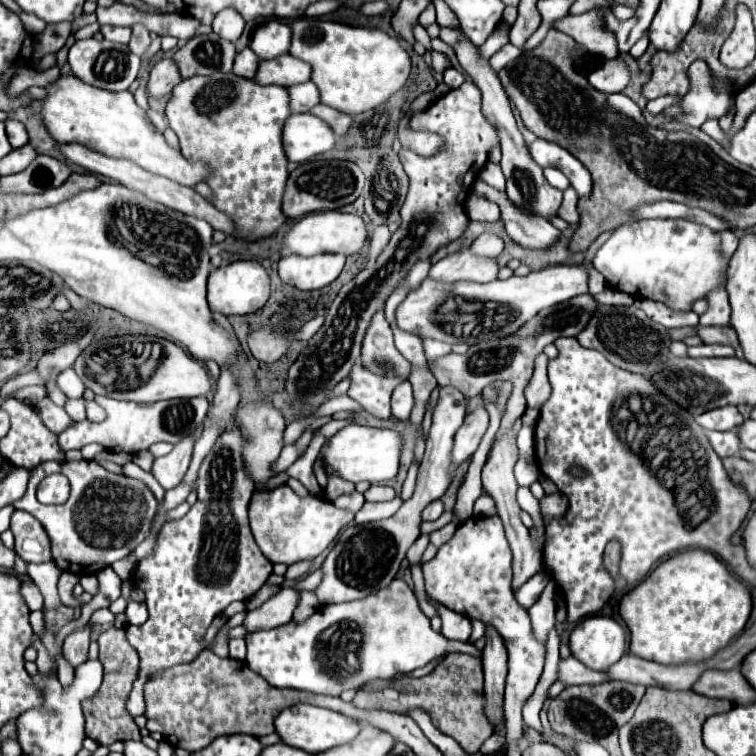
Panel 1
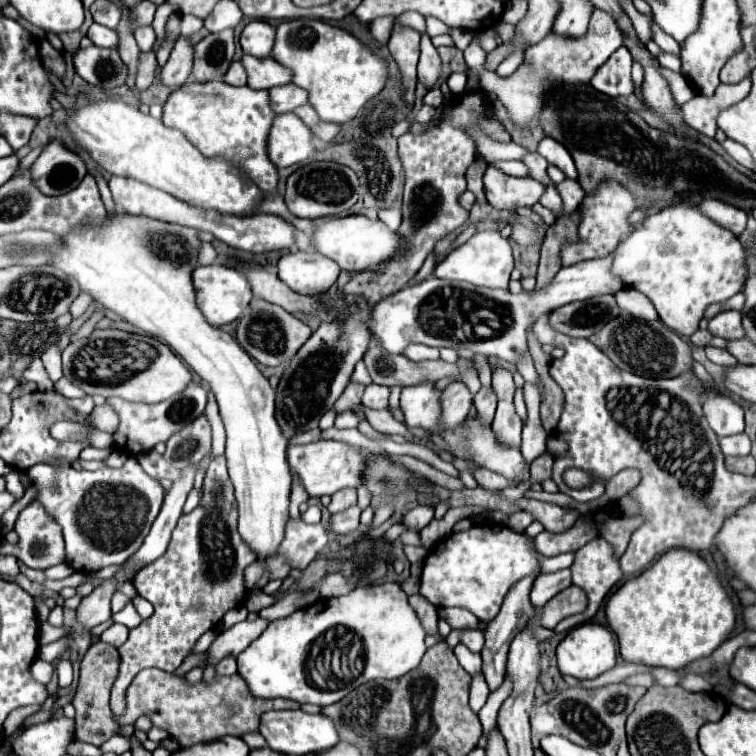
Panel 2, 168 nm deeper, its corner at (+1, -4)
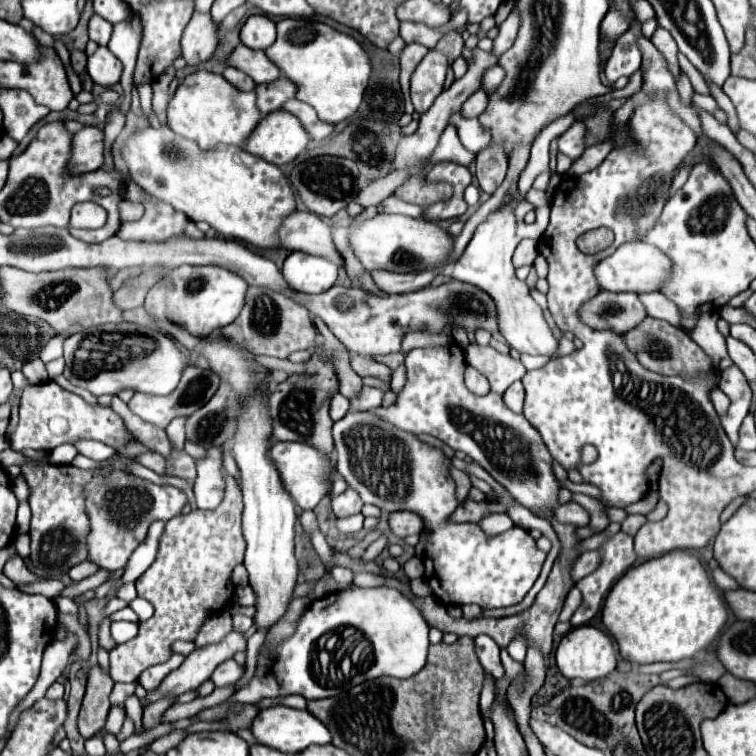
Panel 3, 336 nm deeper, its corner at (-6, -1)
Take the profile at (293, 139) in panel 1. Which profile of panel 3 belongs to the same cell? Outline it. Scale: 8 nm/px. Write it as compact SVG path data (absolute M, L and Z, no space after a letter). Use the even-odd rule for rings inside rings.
M279 109L265 115L261 123L251 131L251 137L243 143L245 151L263 157L269 163L285 165L293 161L309 143L309 135L295 115Z

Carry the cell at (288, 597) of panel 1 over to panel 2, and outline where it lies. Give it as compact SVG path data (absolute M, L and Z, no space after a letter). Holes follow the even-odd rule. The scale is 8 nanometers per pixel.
M258 616L256 620L244 620L224 632L220 632L208 650L208 664L218 664L220 658L224 658L228 654L238 656L250 642L254 642L268 628L268 624L270 624L270 620Z

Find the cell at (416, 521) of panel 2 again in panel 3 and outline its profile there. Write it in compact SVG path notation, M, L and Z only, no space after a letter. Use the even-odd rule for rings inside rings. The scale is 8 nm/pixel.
M399 511L399 513L389 513L387 515L389 527L393 531L393 535L397 537L409 537L409 535L419 535L423 531L423 521L419 519L419 515L411 513L411 511Z

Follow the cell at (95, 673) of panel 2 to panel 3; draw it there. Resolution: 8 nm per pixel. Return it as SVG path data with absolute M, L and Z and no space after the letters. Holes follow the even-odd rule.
M97 665L89 671L87 693L79 713L79 733L83 739L89 739L105 727L109 713L109 693L113 689L113 679Z

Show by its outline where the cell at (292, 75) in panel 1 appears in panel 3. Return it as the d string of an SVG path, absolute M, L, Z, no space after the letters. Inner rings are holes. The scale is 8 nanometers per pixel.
M237 45L231 55L225 59L225 65L229 67L239 67L239 71L251 75L251 79L259 85L259 83L269 83L273 79L279 79L281 71L279 67L275 67L267 55L263 51L255 51L249 49L245 45Z

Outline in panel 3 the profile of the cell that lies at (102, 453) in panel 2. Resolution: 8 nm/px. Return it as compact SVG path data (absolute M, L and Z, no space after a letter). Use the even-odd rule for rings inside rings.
M59 445L59 447L55 447L51 451L51 463L53 465L67 465L67 463L71 463L73 461L73 457L77 455L77 451L75 451L75 447L73 445Z

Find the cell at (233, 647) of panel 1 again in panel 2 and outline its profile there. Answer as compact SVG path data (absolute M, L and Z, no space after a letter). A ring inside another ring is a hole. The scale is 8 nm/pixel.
M226 656L216 664L216 672L218 674L234 674L236 672L236 658L234 656Z

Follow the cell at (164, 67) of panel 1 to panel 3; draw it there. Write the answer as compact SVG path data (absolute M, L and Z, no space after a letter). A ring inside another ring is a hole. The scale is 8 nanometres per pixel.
M195 11L183 31L183 41L181 41L187 65L197 65L201 61L207 61L213 55L217 43L219 43L217 25L213 23L211 15Z

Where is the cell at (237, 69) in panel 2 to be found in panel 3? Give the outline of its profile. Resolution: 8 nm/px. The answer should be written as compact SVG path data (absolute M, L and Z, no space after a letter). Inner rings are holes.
M227 67L227 69L223 71L223 77L225 77L233 87L237 87L239 91L253 91L253 89L255 89L255 81L253 81L249 75L245 75L243 71L239 71L239 69Z

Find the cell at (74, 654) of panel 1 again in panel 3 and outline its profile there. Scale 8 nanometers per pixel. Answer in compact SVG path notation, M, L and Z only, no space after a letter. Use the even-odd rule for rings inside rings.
M163 521L159 523L153 523L147 531L147 537L145 541L135 549L135 553L131 555L129 563L125 565L125 573L121 577L121 583L127 583L127 581L137 581L139 575L155 561L155 555L157 555L157 545L159 545L159 535L163 533Z

